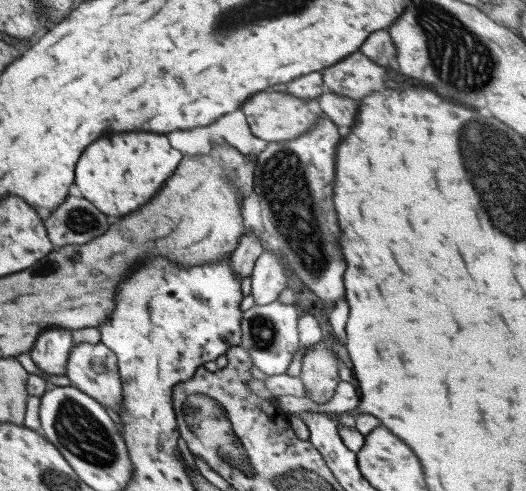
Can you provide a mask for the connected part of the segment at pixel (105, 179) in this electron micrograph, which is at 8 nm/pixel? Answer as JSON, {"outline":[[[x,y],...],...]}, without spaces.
{"outline":[[[145,131],[109,133],[83,149],[75,165],[75,185],[79,187],[81,195],[103,215],[121,218],[153,197],[163,181],[175,171],[179,159],[181,153],[169,147],[165,135]]]}

